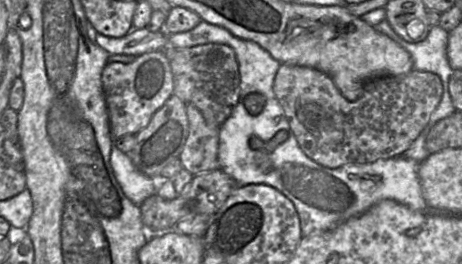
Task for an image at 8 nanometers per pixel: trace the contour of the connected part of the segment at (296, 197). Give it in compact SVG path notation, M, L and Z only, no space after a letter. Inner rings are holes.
M205 21L190 31L168 37L162 32L154 33L146 28L133 27L127 35L119 38L98 33L95 43L111 55L135 57L164 50L168 45L175 50L208 43L224 44L232 48L239 65L240 94L230 116L219 127L219 168L238 185L264 184L284 194L299 215L303 237L333 229L386 199L415 211L432 213L422 195L418 176L420 162L397 156L366 164L350 163L338 168L327 168L307 157L299 147L273 91L274 79L281 64L257 43L240 39L225 28ZM249 94L264 97L263 109L256 115L250 114L244 105Z

